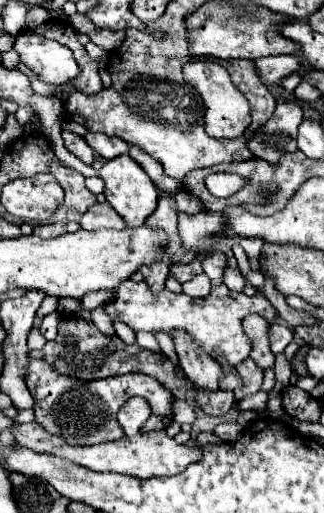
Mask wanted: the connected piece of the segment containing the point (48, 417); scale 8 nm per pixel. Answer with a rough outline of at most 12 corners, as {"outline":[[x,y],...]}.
{"outline":[[30,358],[34,422],[70,446],[122,438],[132,396],[142,432],[172,422],[174,396],[152,376],[82,382]]}

